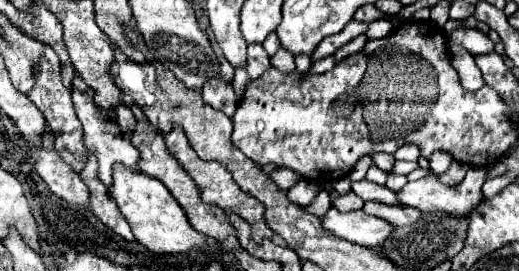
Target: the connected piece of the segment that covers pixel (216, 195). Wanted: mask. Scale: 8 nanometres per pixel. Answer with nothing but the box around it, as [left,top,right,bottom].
[165,127,273,237]

